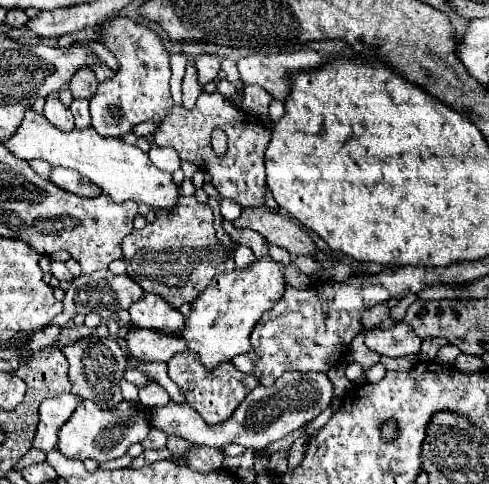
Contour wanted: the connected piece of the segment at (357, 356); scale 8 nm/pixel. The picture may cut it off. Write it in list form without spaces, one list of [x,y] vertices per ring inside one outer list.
[[[361,330],[357,334],[357,338],[351,342],[347,358],[349,358],[349,362],[357,362],[357,364],[361,364],[367,370],[367,368],[379,364],[381,356],[379,354],[371,354],[371,350],[365,348],[365,330]]]

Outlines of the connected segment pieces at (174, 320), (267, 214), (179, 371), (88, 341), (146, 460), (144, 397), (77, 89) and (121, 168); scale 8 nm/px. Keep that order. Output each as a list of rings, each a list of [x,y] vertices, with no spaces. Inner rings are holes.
[[[143,292],[143,296],[131,304],[129,314],[139,328],[157,328],[167,334],[181,334],[185,328],[185,316],[151,292]]]
[[[269,206],[259,208],[243,208],[241,216],[233,222],[237,228],[253,228],[269,242],[289,250],[291,256],[311,254],[315,252],[315,244],[309,234],[287,214],[271,210]]]
[[[187,350],[187,352],[177,352],[169,362],[169,378],[179,386],[179,390],[185,396],[185,404],[189,404],[197,414],[207,422],[207,424],[219,424],[227,420],[235,408],[243,402],[243,398],[259,386],[259,380],[251,374],[243,374],[235,370],[231,362],[223,362],[215,370],[209,370],[203,366],[199,354]]]
[[[99,336],[81,338],[77,342],[63,346],[63,354],[69,360],[69,382],[73,386],[71,392],[79,394],[83,400],[93,400],[103,408],[113,408],[123,400],[119,380],[123,378],[127,360],[113,338],[99,338]]]
[[[145,450],[139,458],[131,462],[131,468],[143,468],[157,460],[171,460],[171,452],[169,450]]]
[[[149,382],[139,388],[139,400],[149,406],[165,406],[169,404],[169,394],[157,382]]]
[[[79,68],[75,72],[75,76],[69,80],[69,88],[73,92],[75,98],[91,98],[91,94],[95,94],[95,86],[97,86],[97,78],[89,68]]]
[[[27,108],[25,118],[19,124],[17,132],[1,144],[7,146],[7,150],[21,160],[39,158],[49,162],[51,166],[77,170],[91,184],[107,192],[115,202],[133,200],[133,202],[145,202],[157,210],[159,208],[171,210],[179,198],[179,192],[177,192],[179,186],[173,182],[171,174],[159,172],[149,160],[147,152],[139,150],[137,146],[125,144],[121,138],[101,136],[93,126],[85,130],[73,128],[71,132],[65,132],[55,128],[43,114],[37,114],[35,110]]]

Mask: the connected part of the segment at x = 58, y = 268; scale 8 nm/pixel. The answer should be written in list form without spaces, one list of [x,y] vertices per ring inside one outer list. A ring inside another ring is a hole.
[[[49,258],[49,262],[51,262],[51,272],[53,272],[53,276],[55,276],[57,280],[73,280],[73,276],[71,276],[71,272],[67,270],[65,262],[53,260],[53,258]]]

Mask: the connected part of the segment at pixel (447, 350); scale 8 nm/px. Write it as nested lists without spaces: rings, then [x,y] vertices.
[[[447,344],[447,346],[439,348],[435,362],[443,364],[443,366],[453,366],[453,362],[455,362],[455,358],[457,358],[457,356],[459,356],[459,350],[455,350],[455,346]]]

